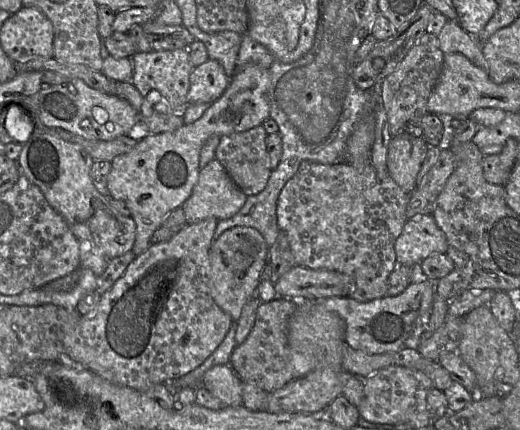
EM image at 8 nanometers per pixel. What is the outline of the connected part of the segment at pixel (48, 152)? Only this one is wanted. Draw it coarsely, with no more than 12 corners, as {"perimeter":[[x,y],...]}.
{"perimeter":[[33,131],[17,160],[99,277],[134,220],[94,187],[82,146]]}

